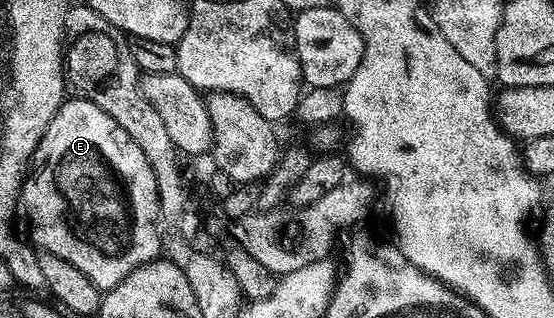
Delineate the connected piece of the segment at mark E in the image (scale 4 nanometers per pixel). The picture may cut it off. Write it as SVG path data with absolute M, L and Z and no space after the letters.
M87 98L71 99L63 101L36 148L22 184L20 206L26 209L30 221L29 241L39 251L60 256L60 260L80 268L98 290L105 292L162 254L156 176L136 140L108 112L96 108Z

